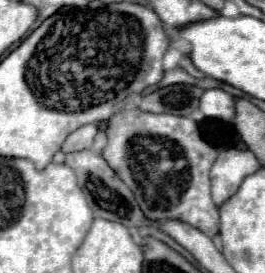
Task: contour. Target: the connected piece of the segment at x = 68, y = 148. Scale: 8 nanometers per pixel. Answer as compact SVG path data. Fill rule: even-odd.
M83 125L77 131L73 131L65 143L63 143L63 151L71 153L71 151L81 151L81 149L89 149L93 145L93 139L97 135L97 125Z

